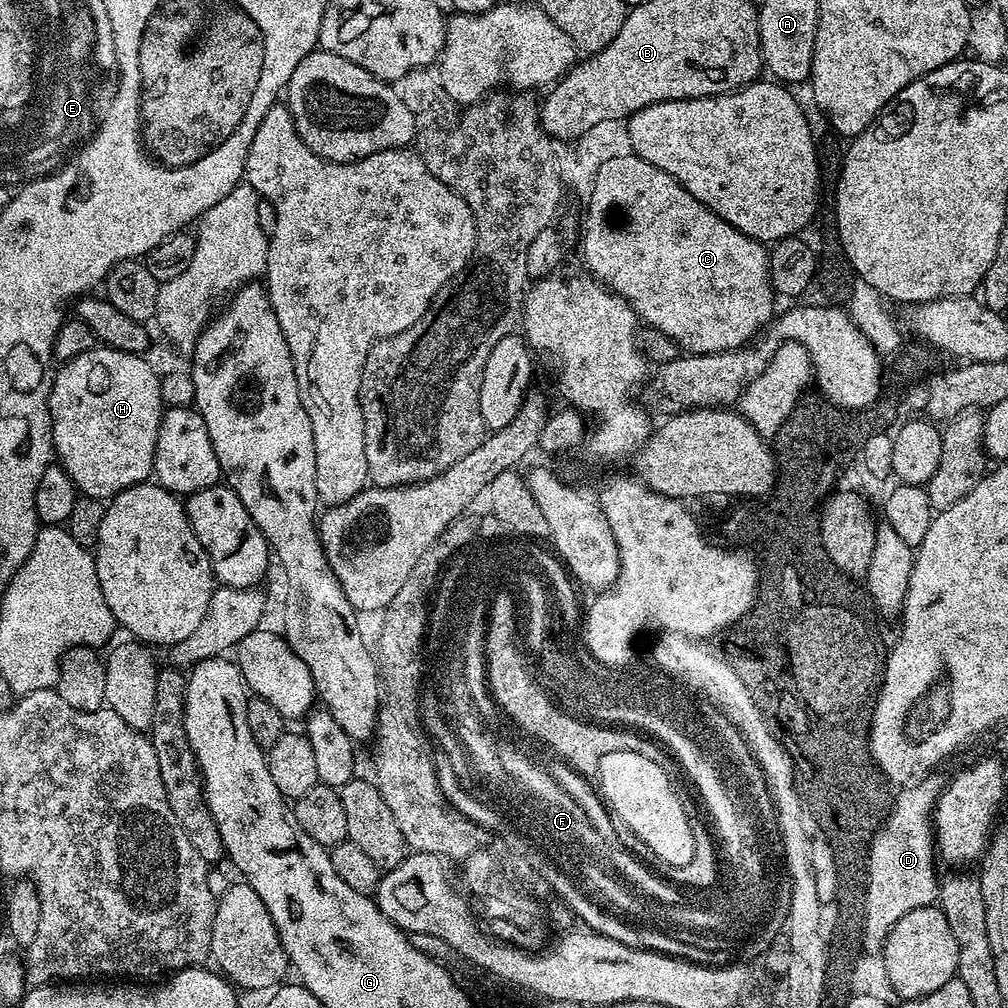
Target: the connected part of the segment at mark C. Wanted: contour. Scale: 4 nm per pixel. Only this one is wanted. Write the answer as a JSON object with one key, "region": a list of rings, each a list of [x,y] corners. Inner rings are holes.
{"region":[[[635,154],[611,158],[598,170],[586,201],[584,264],[588,268],[585,269],[610,291],[618,293],[635,312],[644,308],[728,308],[730,322],[726,334],[728,342],[734,345],[728,346],[728,352],[749,343],[773,319],[769,249],[718,218],[666,170],[650,166],[650,162]]]}

